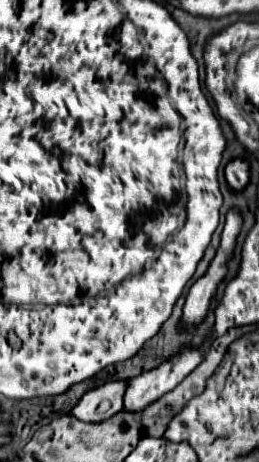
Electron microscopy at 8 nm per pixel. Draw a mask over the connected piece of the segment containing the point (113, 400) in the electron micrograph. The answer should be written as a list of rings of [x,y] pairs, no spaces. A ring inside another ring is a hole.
[[[114,381],[90,389],[70,413],[86,423],[100,423],[104,419],[110,419],[114,413],[122,411],[124,391],[126,391],[126,383],[122,381]]]

